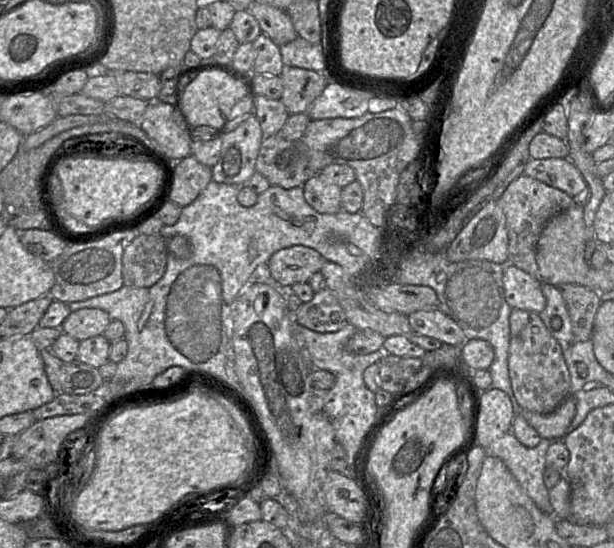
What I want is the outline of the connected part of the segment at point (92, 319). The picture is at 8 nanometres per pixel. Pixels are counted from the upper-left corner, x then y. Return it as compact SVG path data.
M82 308L72 311L60 327L61 332L81 342L102 335L111 319L99 308Z

